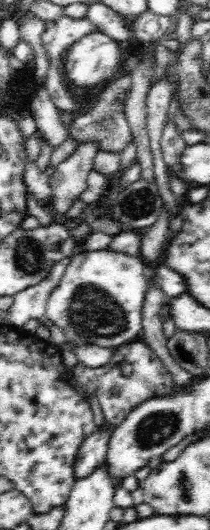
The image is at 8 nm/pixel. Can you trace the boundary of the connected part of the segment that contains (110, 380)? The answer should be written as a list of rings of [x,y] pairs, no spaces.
[[[141,340],[132,341],[113,350],[113,355],[107,365],[100,368],[88,368],[78,364],[74,367],[74,378],[78,383],[90,389],[99,401],[101,410],[105,415],[105,421],[112,425],[120,425],[126,413],[144,401],[146,397],[154,397],[155,394],[166,394],[176,389],[176,383],[170,376],[170,371],[163,365],[155,351],[152,351]]]

